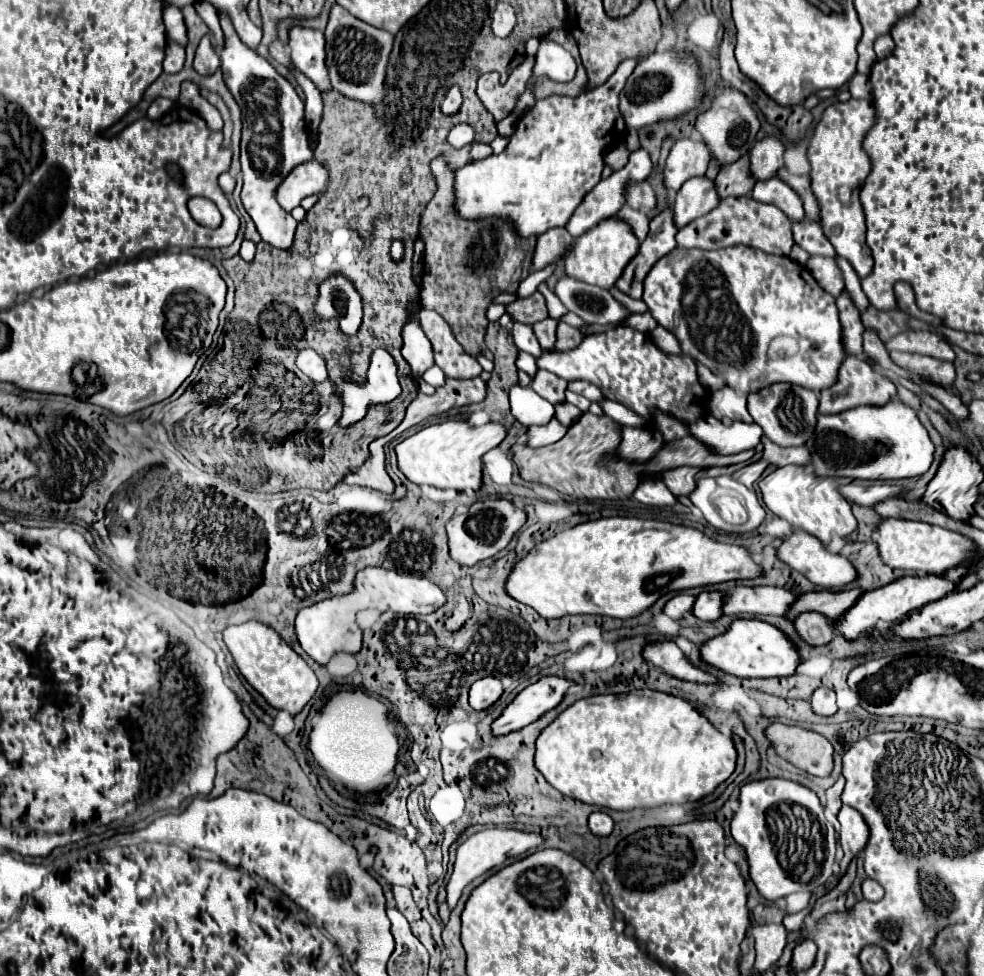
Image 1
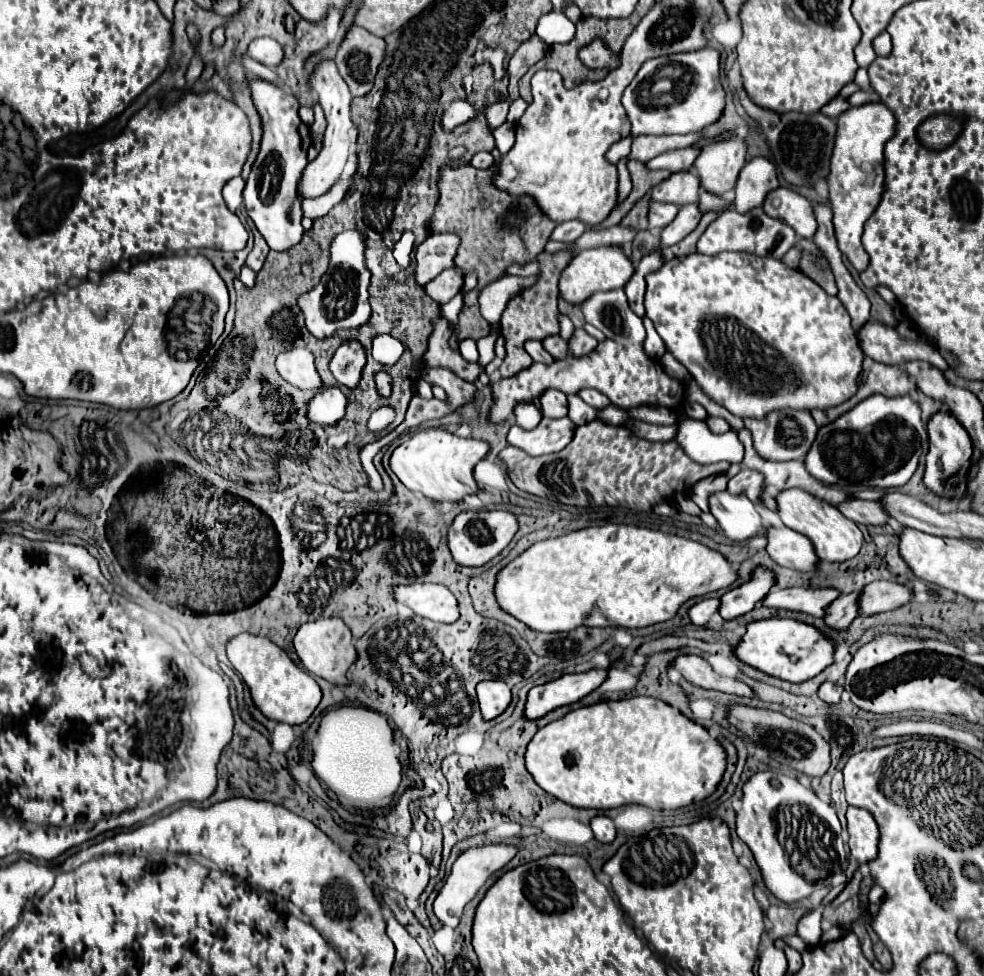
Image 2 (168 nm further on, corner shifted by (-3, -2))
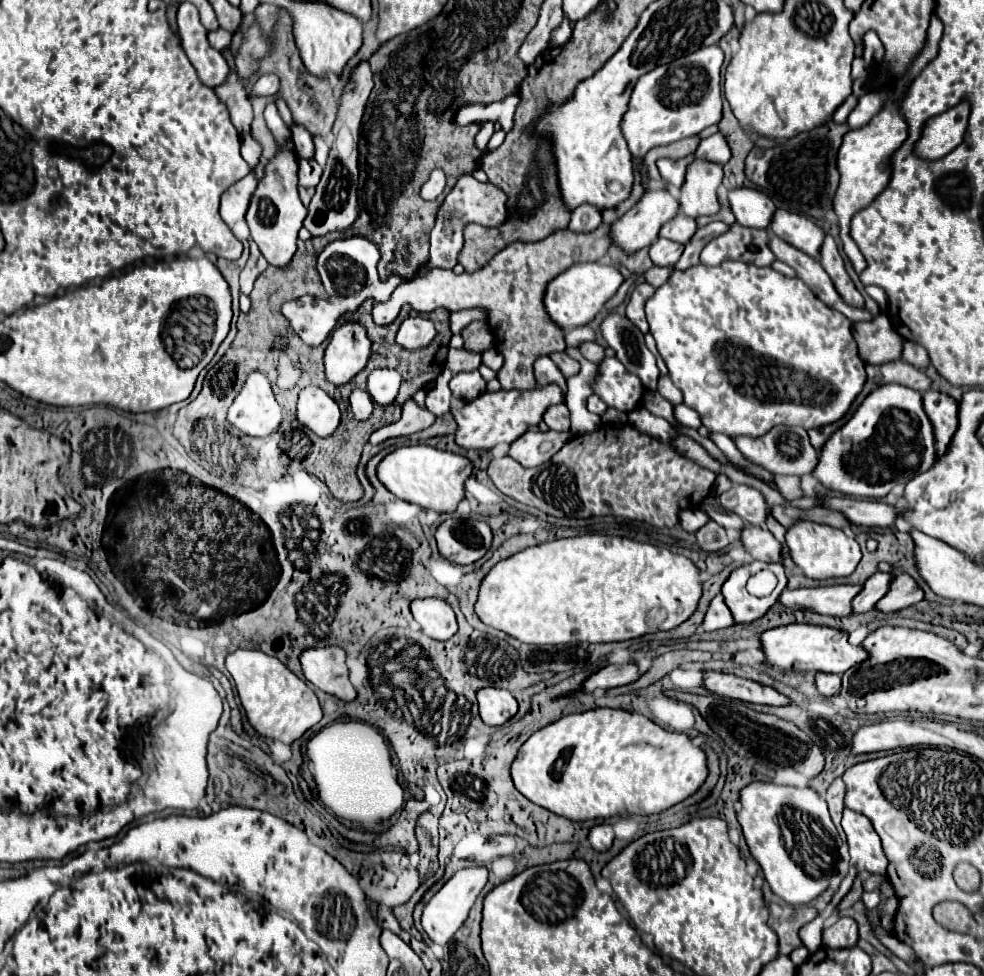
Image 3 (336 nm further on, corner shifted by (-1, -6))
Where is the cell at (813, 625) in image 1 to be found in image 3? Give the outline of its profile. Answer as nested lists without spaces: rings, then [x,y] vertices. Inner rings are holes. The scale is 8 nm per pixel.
[[[875,572],[853,600],[853,612],[869,612],[889,590],[893,572]]]

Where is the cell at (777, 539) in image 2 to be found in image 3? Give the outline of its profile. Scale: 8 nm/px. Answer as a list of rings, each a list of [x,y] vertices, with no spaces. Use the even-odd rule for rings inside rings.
[[[747,524],[741,530],[741,544],[753,556],[753,560],[761,560],[761,562],[779,562],[781,560],[781,556],[779,556],[781,544],[775,540],[775,536],[767,528]]]

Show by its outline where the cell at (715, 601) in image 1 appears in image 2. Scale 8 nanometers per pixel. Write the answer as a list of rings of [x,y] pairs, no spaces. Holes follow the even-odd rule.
[[[757,568],[749,582],[745,582],[743,586],[737,586],[737,588],[733,588],[721,596],[719,616],[723,620],[733,620],[741,614],[747,614],[749,610],[753,610],[753,606],[757,602],[761,602],[765,598],[765,594],[769,592],[769,588],[773,584],[775,582],[773,582],[771,570]]]

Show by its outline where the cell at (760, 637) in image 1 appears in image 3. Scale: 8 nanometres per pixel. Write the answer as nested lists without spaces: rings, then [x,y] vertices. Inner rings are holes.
[[[789,624],[763,632],[761,636],[767,662],[783,670],[813,670],[813,672],[845,672],[867,660],[863,646],[851,646],[847,642],[847,632],[825,626],[811,624]]]

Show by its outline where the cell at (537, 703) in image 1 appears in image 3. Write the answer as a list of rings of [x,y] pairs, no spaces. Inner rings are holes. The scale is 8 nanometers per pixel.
[[[629,662],[623,666],[615,666],[609,664],[605,668],[601,668],[599,672],[595,672],[593,676],[589,676],[583,684],[585,692],[593,692],[595,688],[613,688],[613,686],[623,686],[623,684],[631,684],[635,680],[639,680],[641,672],[637,668],[637,664]]]

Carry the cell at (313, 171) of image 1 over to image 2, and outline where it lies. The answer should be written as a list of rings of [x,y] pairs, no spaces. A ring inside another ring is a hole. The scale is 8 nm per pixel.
[[[331,60],[319,62],[319,66],[311,74],[311,86],[317,92],[319,104],[325,110],[327,130],[325,130],[323,148],[321,148],[319,156],[315,160],[311,160],[307,164],[307,168],[303,170],[303,176],[301,176],[301,182],[299,182],[299,200],[323,196],[327,190],[333,188],[335,182],[341,180],[341,172],[343,172],[343,166],[345,166],[345,162],[351,154],[351,144],[353,144],[353,138],[351,138],[349,130],[355,130],[355,124],[351,122],[351,114],[349,114],[351,92],[347,88],[347,84],[341,80],[341,76],[337,72],[337,66]]]

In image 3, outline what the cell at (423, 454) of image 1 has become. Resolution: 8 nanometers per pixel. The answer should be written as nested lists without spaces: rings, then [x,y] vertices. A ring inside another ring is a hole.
[[[415,444],[397,448],[395,452],[387,454],[377,466],[377,478],[397,498],[417,504],[423,510],[449,514],[463,498],[463,484],[471,476],[471,468],[471,462],[461,454],[443,452],[427,444]]]

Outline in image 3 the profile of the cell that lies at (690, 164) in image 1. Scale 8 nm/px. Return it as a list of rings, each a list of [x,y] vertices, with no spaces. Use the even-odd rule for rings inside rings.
[[[665,188],[643,194],[637,206],[611,224],[611,244],[619,246],[625,254],[635,254],[637,250],[651,246],[659,236],[661,224],[677,216],[677,206],[679,202]]]

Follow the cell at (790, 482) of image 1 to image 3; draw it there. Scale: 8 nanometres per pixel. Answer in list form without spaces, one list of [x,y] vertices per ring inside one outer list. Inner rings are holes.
[[[797,522],[787,530],[787,546],[791,560],[801,568],[801,572],[811,580],[827,580],[827,578],[843,578],[849,576],[861,560],[861,548],[855,538],[845,536],[841,530],[813,524],[813,522]]]

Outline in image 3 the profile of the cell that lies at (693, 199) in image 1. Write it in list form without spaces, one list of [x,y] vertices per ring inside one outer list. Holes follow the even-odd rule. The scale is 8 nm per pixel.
[[[657,238],[655,244],[649,248],[649,258],[655,266],[673,266],[683,252],[683,246],[671,242],[667,238]]]

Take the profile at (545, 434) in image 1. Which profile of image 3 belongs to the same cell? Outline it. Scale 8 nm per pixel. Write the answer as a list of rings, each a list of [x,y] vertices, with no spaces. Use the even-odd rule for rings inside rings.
[[[525,432],[509,448],[509,456],[525,468],[545,464],[559,448],[571,440],[571,432]]]

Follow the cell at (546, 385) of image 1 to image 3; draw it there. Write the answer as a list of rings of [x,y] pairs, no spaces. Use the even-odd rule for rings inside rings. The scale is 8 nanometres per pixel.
[[[555,404],[555,406],[551,406],[551,408],[545,412],[543,420],[545,420],[545,424],[547,424],[551,430],[555,430],[555,432],[565,432],[565,430],[569,430],[569,410],[567,410],[565,404]]]

